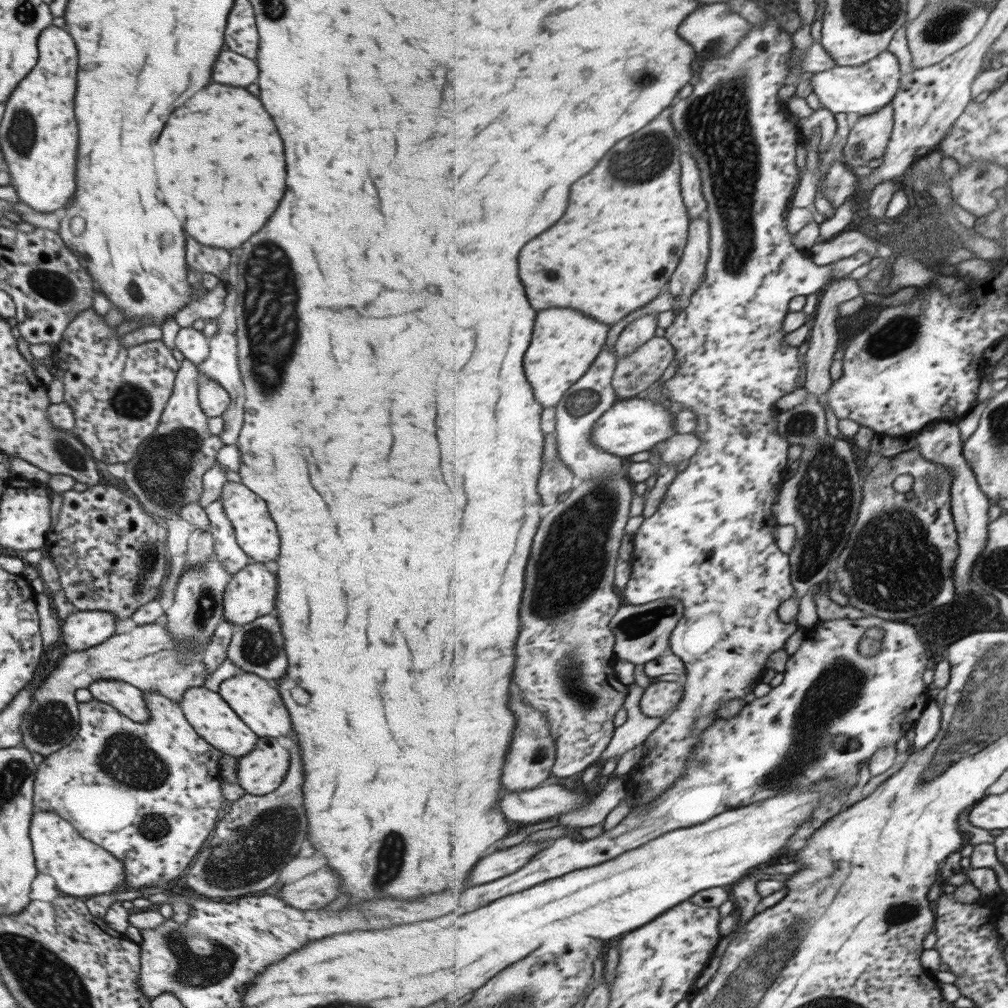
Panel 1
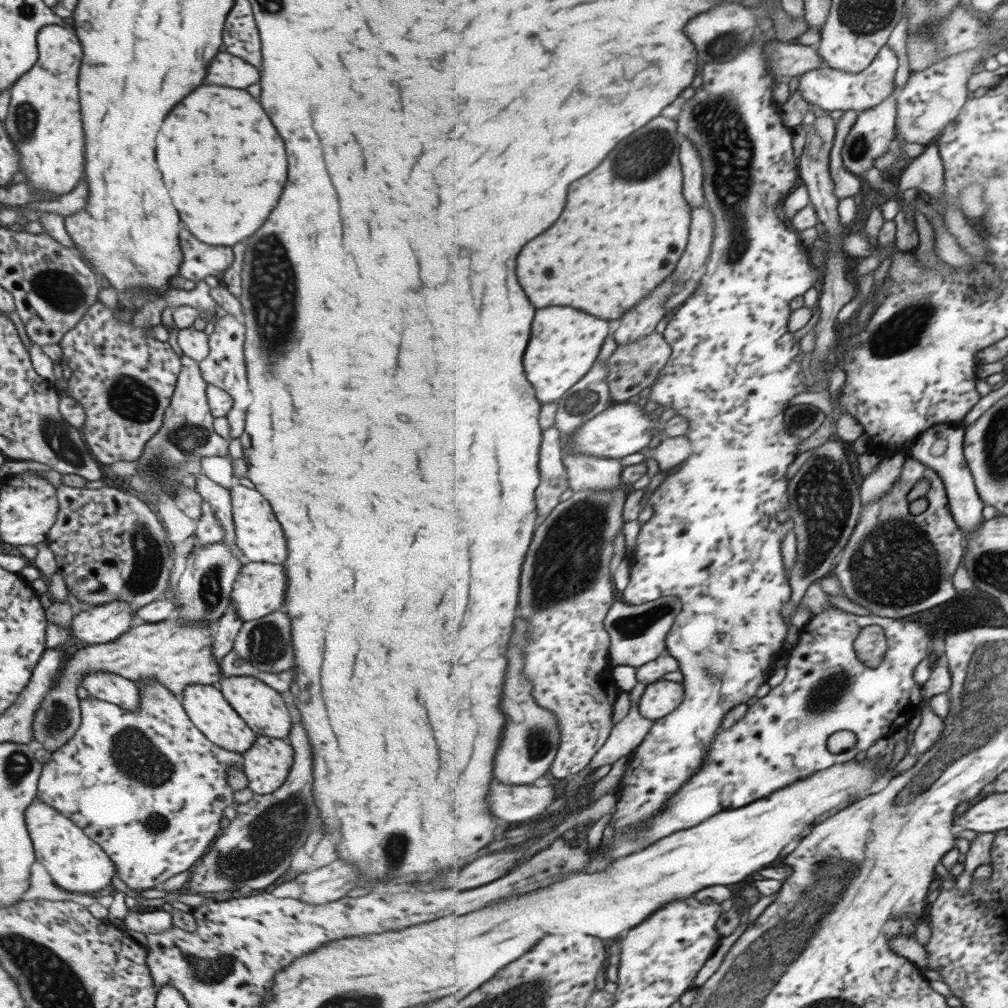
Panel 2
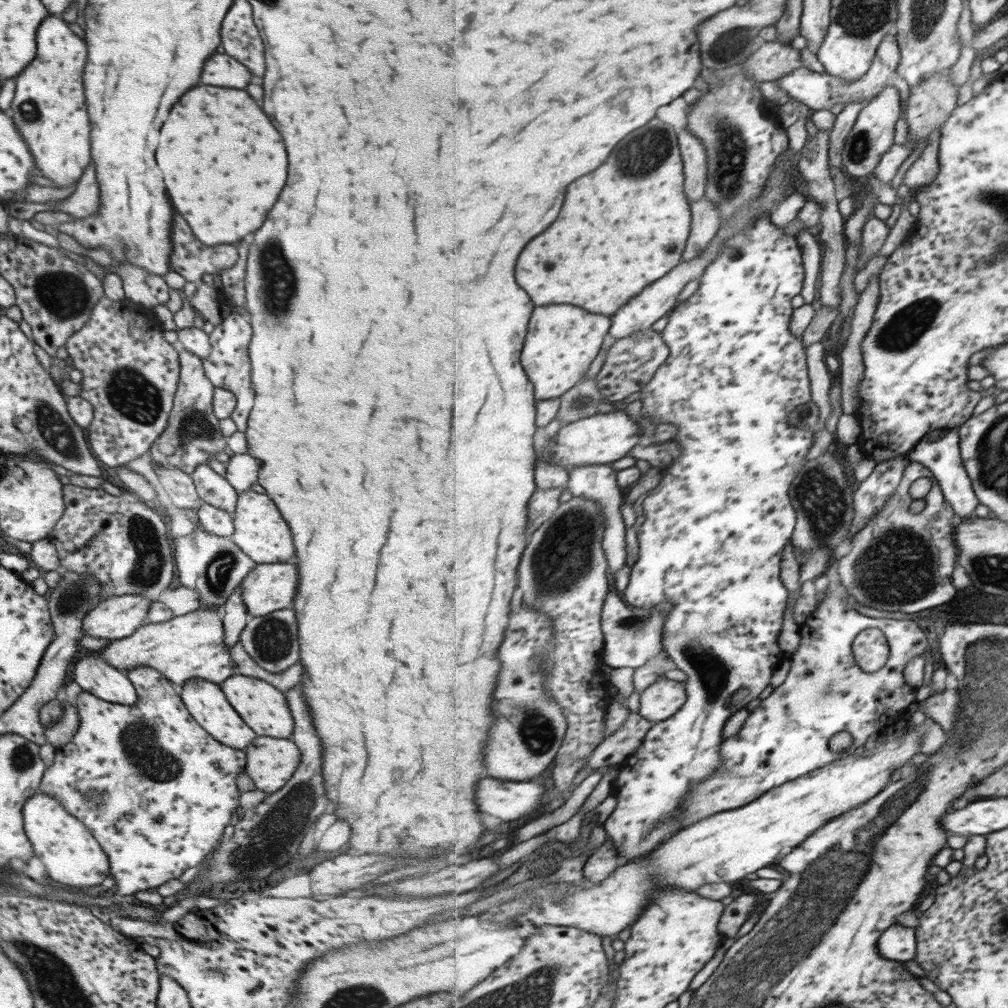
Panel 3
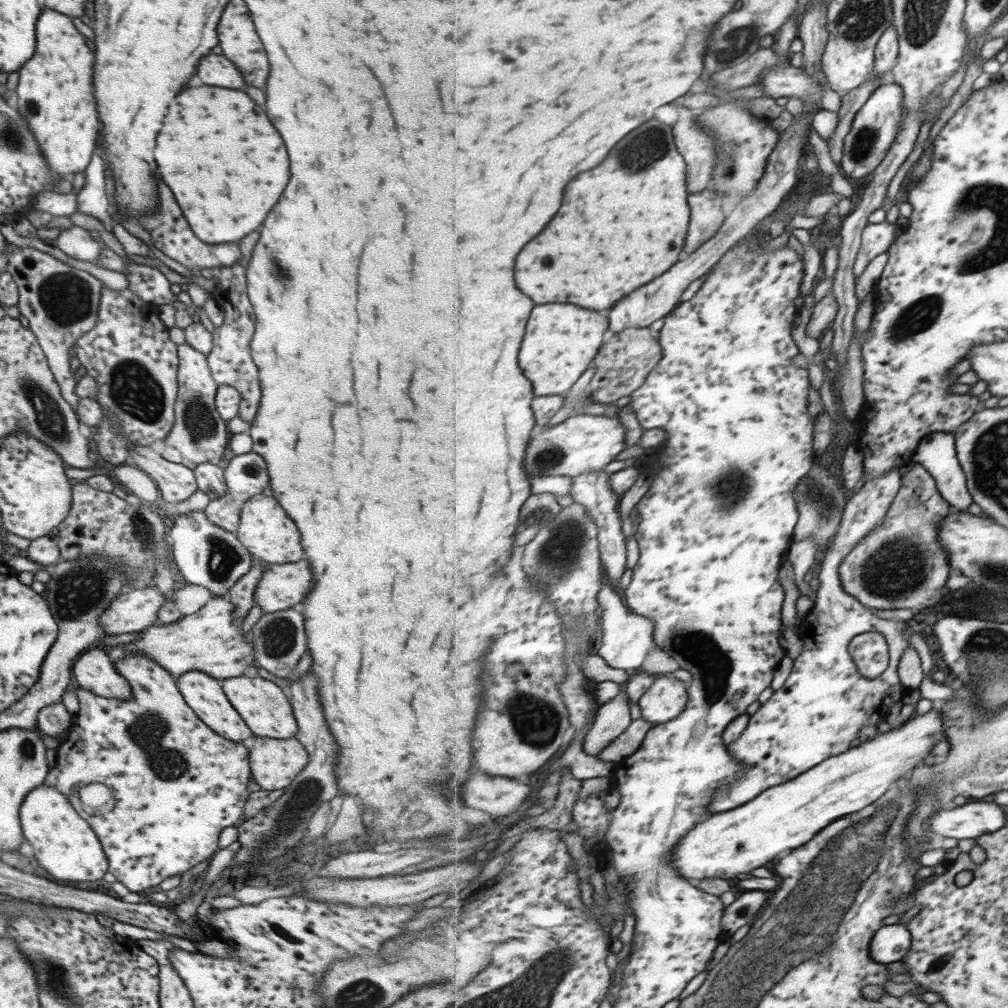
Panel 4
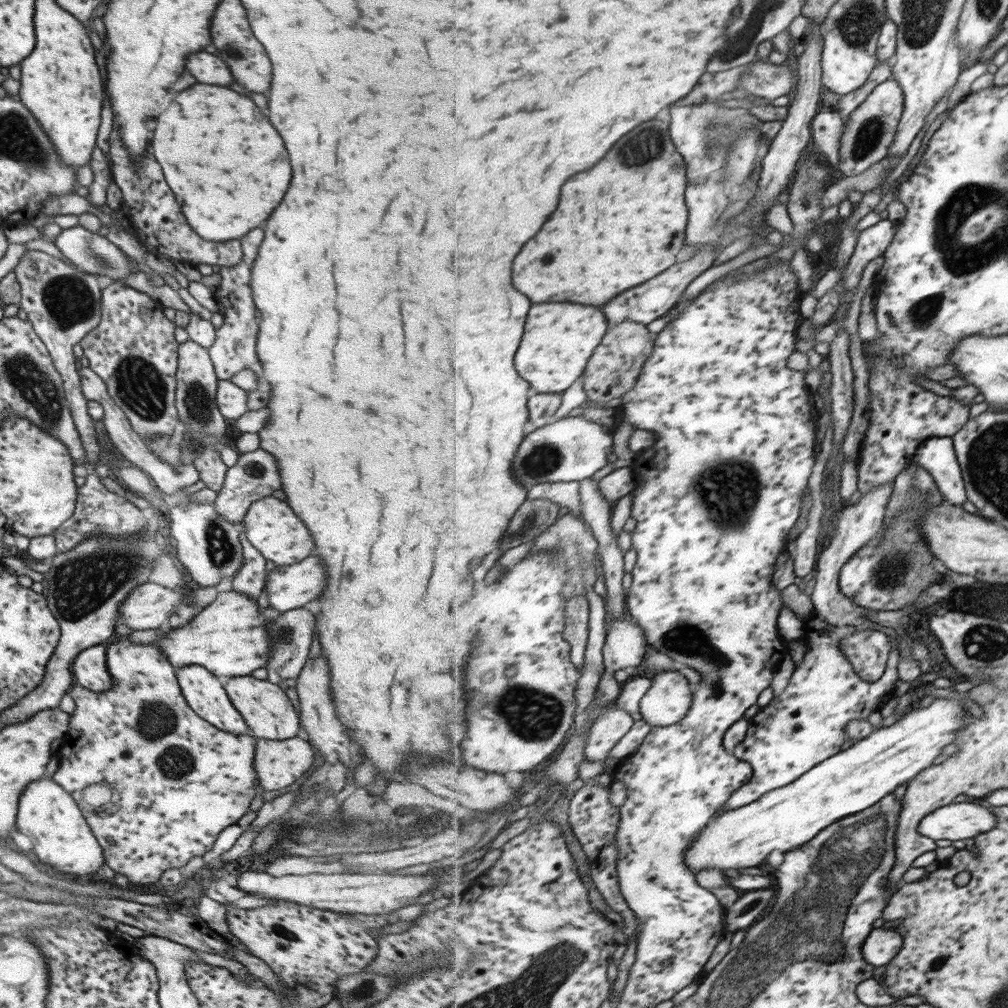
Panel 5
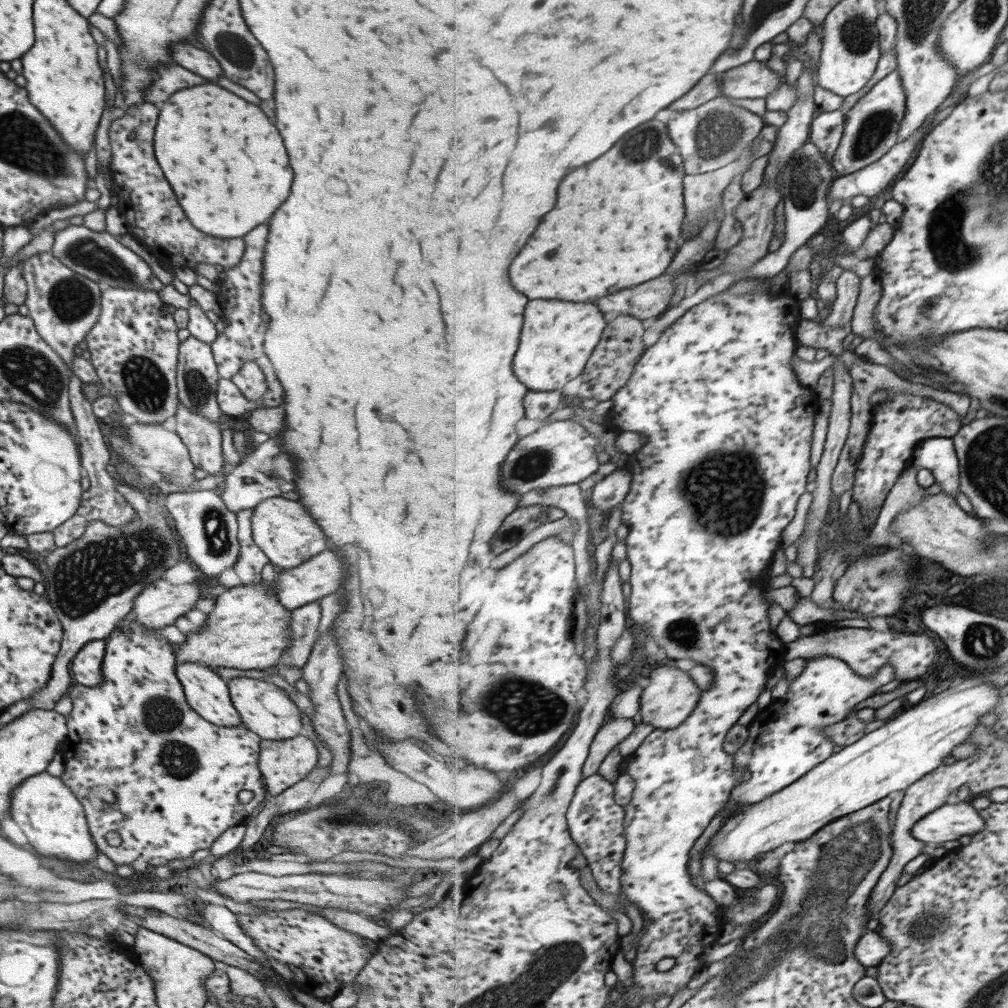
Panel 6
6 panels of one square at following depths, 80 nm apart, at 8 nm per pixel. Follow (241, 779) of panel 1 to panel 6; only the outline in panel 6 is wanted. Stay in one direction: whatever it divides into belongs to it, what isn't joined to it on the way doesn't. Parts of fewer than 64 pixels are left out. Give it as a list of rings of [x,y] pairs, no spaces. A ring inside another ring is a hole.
[[[303,734],[285,740],[261,739],[257,765],[271,796],[305,778],[316,764],[317,750]]]

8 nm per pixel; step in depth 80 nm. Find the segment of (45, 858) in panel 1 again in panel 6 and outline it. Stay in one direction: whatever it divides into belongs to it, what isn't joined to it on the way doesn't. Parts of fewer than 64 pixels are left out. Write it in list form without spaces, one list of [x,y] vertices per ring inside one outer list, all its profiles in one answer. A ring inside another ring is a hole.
[[[46,771],[22,780],[10,792],[10,816],[28,840],[28,847],[36,854],[52,856],[69,862],[94,864],[96,846],[91,841],[88,824],[81,803],[61,782]]]

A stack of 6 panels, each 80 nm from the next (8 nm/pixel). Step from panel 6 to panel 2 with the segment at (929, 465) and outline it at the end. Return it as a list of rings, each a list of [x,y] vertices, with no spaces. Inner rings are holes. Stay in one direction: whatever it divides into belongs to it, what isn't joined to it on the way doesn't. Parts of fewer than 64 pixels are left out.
[[[937,424],[935,426],[932,426],[929,428],[929,430],[926,430],[923,432],[923,434],[918,438],[918,440],[911,445],[911,447],[908,449],[908,454],[910,456],[913,456],[917,460],[923,461],[923,464],[930,465],[931,468],[934,468],[938,473],[939,476],[942,477],[943,482],[946,484],[946,491],[948,494],[948,497],[950,499],[950,509],[951,512],[953,513],[954,519],[957,521],[957,524],[962,528],[963,532],[965,532],[965,536],[967,536],[967,543],[968,543],[968,538],[971,535],[974,535],[975,532],[978,531],[978,528],[983,524],[986,520],[983,518],[983,508],[985,508],[986,502],[979,496],[979,491],[977,490],[976,487],[976,482],[973,476],[973,473],[971,472],[971,469],[969,468],[969,465],[967,464],[966,461],[966,456],[964,455],[964,438],[965,438],[965,431],[966,429],[961,426],[961,425],[952,425],[952,424]]]

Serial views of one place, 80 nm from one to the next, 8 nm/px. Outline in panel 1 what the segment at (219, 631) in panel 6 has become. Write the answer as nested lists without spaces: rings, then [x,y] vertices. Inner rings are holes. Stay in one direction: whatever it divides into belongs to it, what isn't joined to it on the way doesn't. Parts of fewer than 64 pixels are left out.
[[[161,621],[152,624],[137,625],[127,634],[114,634],[102,644],[97,644],[81,652],[69,652],[59,662],[53,664],[53,669],[49,674],[45,674],[40,685],[35,689],[34,698],[28,703],[27,710],[23,713],[20,724],[22,740],[19,746],[27,748],[30,753],[37,753],[42,757],[61,750],[67,746],[75,733],[78,731],[78,702],[73,694],[77,689],[85,689],[95,680],[119,680],[127,682],[133,688],[137,688],[141,694],[147,692],[157,692],[161,696],[178,703],[181,700],[186,688],[202,686],[207,680],[205,665],[202,663],[204,648],[199,648],[195,644],[177,644],[167,636],[167,630],[163,628]]]

